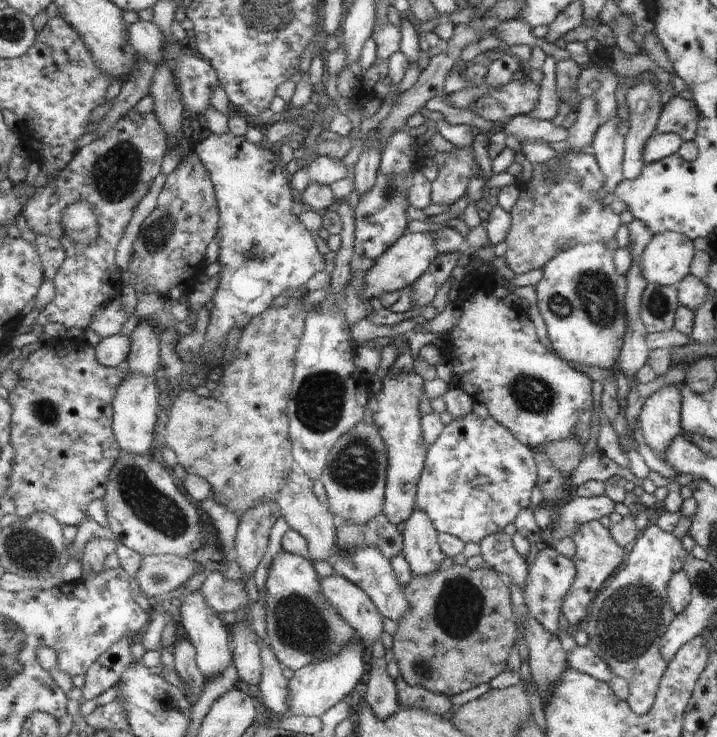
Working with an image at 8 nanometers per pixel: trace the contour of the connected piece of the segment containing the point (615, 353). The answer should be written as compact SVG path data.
M596 241L575 245L553 258L543 269L542 279L536 284L536 305L547 327L548 339L554 352L565 361L589 368L611 369L621 357L623 336L627 332L624 300L626 278L616 271L613 252Z

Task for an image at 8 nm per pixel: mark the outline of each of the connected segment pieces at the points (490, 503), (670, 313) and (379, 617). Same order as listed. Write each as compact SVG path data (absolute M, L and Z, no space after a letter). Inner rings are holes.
M471 412L463 418L453 419L445 426L439 440L428 448L426 467L418 484L416 509L425 510L440 533L455 535L466 543L479 543L495 532L503 532L505 526L517 521L524 509L531 507L531 496L539 481L534 452L534 448L519 441L495 418L481 419Z
M647 283L640 297L639 321L647 333L667 333L672 328L677 306L672 286Z
M336 574L329 578L321 577L321 588L327 600L335 605L337 611L355 629L363 648L372 646L377 640L381 642L381 634L385 632L384 616L359 585Z

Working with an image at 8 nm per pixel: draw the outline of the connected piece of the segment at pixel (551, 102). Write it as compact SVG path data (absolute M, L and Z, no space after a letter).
M546 56L539 68L542 73L539 102L537 102L535 110L527 114L535 120L547 122L553 120L559 114L559 106L561 106L562 100L557 96L557 63L552 57Z

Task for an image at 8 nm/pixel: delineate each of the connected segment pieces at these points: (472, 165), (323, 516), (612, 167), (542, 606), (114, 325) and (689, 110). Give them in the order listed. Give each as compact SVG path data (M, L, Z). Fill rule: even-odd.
M456 148L455 154L439 153L437 158L434 159L438 168L438 177L432 182L432 203L437 205L451 206L457 202L459 198L463 198L467 194L469 188L469 180L481 174L481 168L475 160L475 152L473 148Z
M295 467L293 472L289 474L287 482L283 484L281 492L277 494L277 501L281 507L281 514L290 528L302 533L307 539L311 549L309 560L311 562L317 562L317 560L329 561L332 558L333 549L336 547L337 521L327 504L319 502L319 498L315 496L313 480Z
M617 116L602 122L593 140L594 156L603 174L603 189L607 192L607 199L613 197L613 188L624 179L621 170L623 137L616 131L618 122Z
M543 545L539 548L535 562L530 564L530 582L525 590L524 598L529 616L534 617L556 636L557 626L563 614L561 604L576 580L577 568L571 559L561 556L553 546Z
M117 298L109 300L95 312L94 320L88 328L103 339L115 335L123 336L121 332L128 319L121 310L121 299Z
M675 95L662 104L653 133L673 133L681 137L681 142L693 140L697 118L699 116L693 101Z

